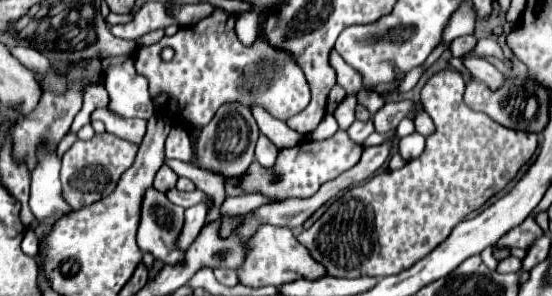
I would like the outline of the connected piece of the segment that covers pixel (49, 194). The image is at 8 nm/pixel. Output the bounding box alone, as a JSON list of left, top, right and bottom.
[29,150,71,242]

